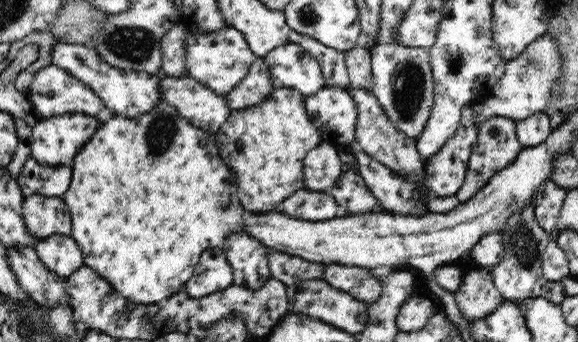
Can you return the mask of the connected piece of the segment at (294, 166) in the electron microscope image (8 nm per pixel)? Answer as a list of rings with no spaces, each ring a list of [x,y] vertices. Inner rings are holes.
[[[278,88],[269,98],[245,110],[231,110],[216,132],[219,150],[239,180],[238,199],[250,213],[273,211],[295,191],[304,188],[304,160],[322,142],[320,130],[311,122],[304,95]],[[241,142],[241,149],[235,144]]]

